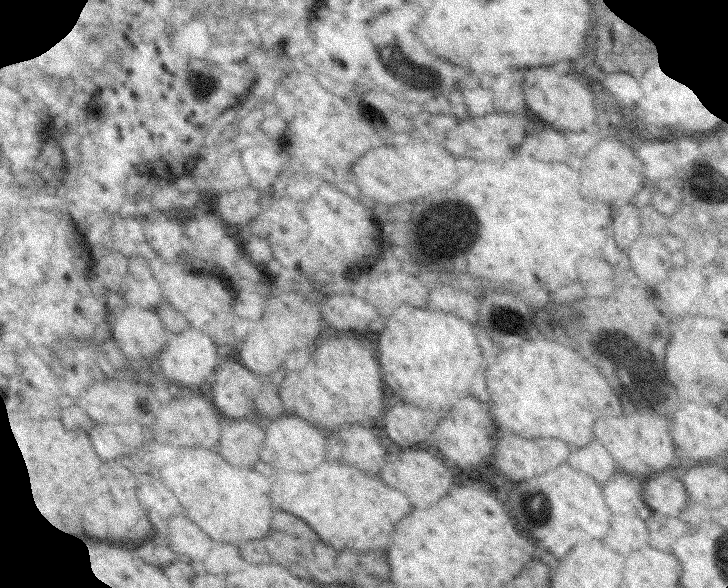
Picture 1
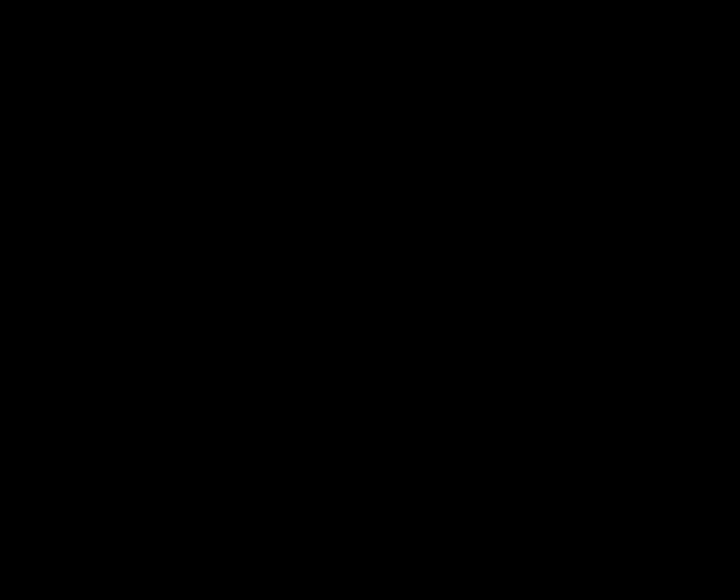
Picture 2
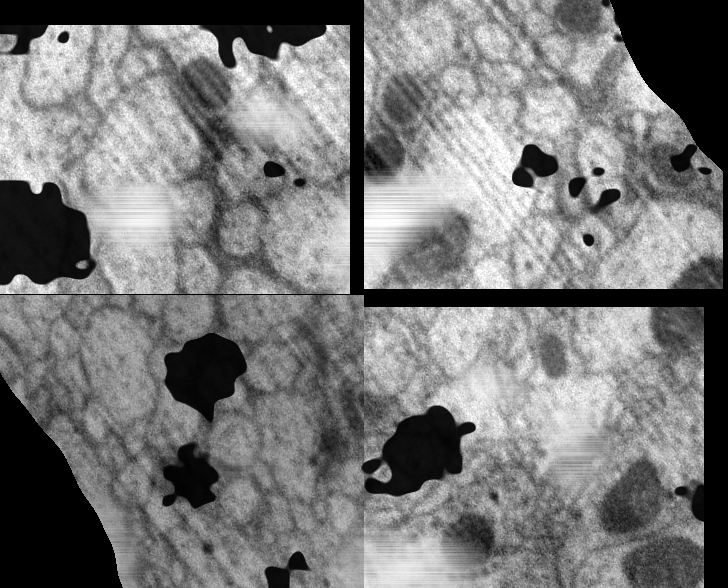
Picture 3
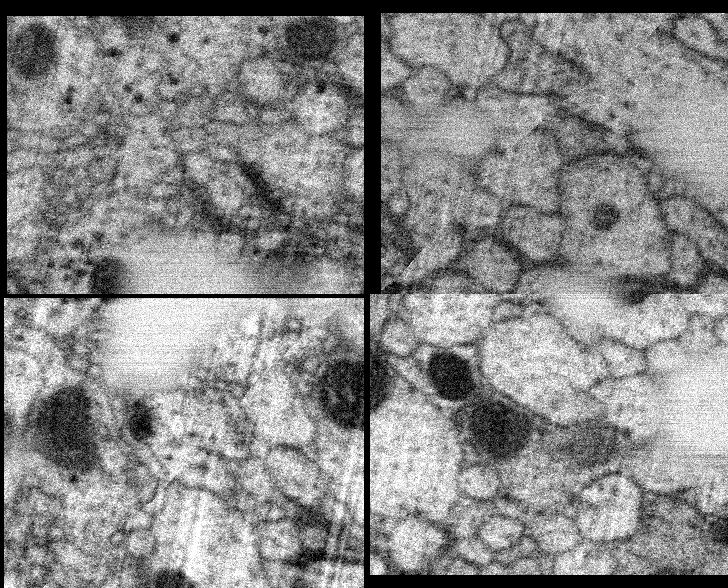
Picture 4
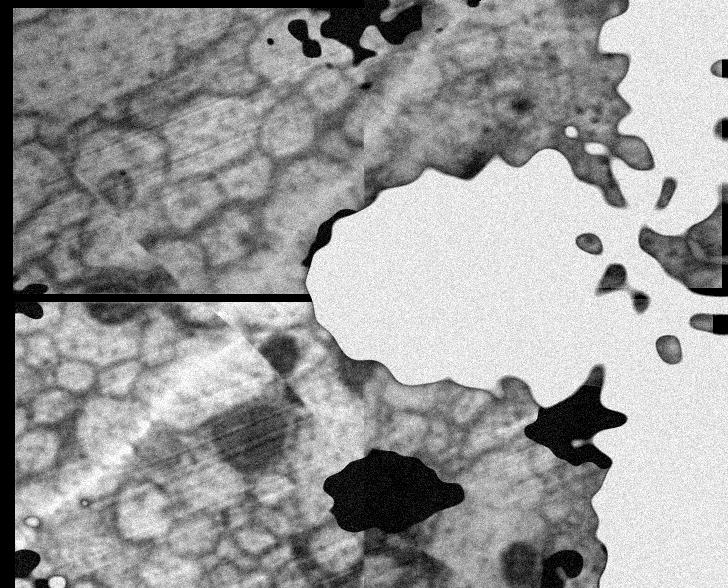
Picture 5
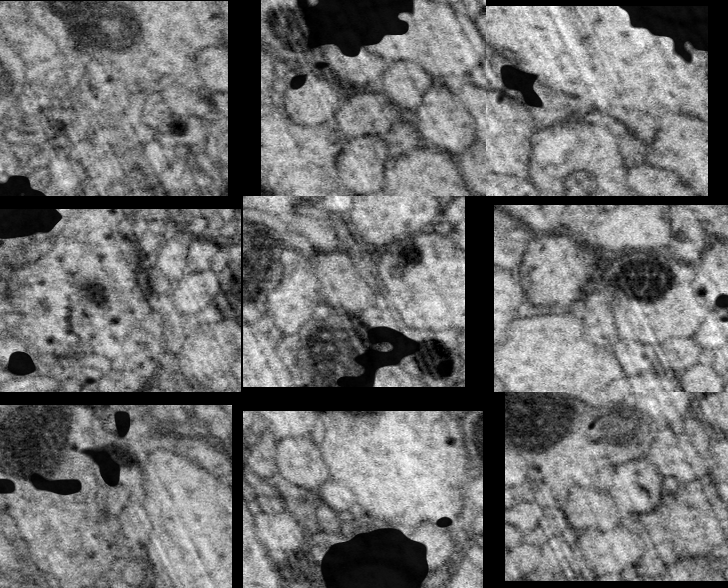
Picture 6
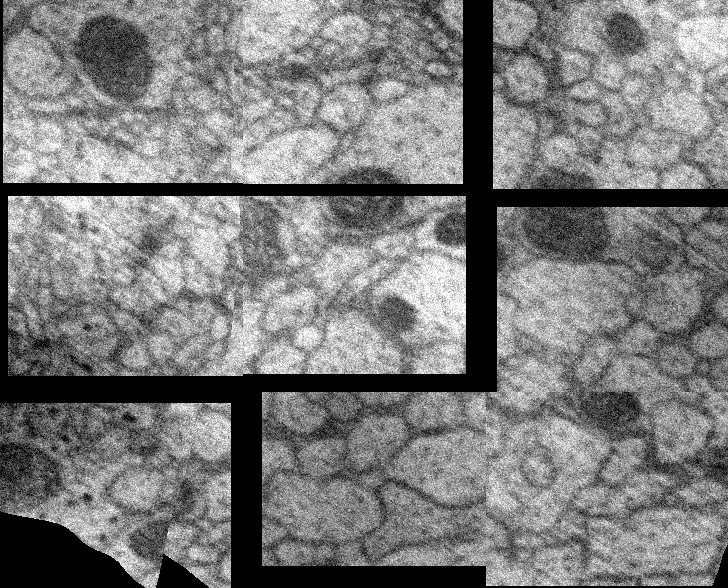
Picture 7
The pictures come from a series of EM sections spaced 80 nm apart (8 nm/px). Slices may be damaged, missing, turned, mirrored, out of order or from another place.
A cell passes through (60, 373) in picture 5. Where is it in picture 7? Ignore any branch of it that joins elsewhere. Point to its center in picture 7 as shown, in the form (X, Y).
(678, 359)

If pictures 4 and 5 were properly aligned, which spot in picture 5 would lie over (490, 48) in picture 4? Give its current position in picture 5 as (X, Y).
(260, 53)

